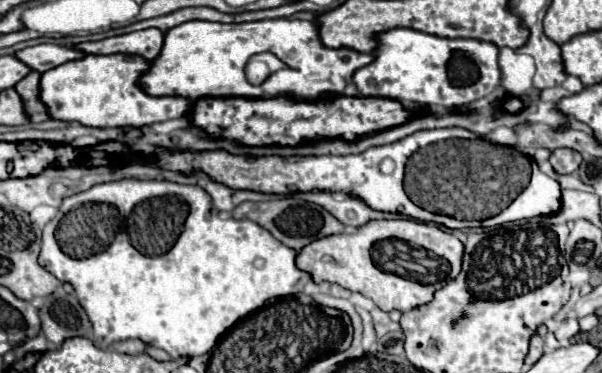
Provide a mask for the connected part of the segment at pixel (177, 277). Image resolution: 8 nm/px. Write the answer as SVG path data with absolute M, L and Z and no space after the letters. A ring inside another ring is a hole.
M123 179L123 181L115 181L115 183L95 185L89 191L83 191L83 193L77 193L77 195L71 195L67 199L63 199L63 205L59 209L63 219L59 221L57 229L55 231L45 231L43 229L43 247L41 247L41 255L39 255L39 265L43 269L47 269L49 273L53 273L59 281L71 283L75 287L79 303L83 305L83 309L87 309L87 315L91 317L91 323L93 323L93 329L95 329L95 333L93 333L95 339L101 339L107 345L109 345L109 341L141 339L145 345L159 347L163 351L167 351L171 357L197 357L197 355L209 353L217 345L219 337L227 329L231 329L239 319L243 319L245 315L263 308L269 300L301 293L303 287L311 281L311 275L307 271L301 271L295 265L297 251L285 247L281 241L271 237L271 233L267 233L267 229L263 229L255 221L249 221L249 219L241 219L241 221L239 219L221 219L213 211L211 203L213 201L211 201L207 191L203 193L203 199L201 199L201 187L179 185L179 183L169 183L169 181Z

